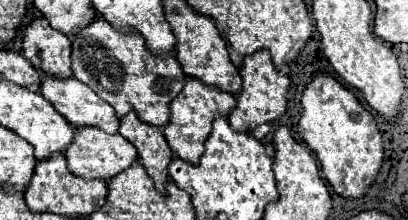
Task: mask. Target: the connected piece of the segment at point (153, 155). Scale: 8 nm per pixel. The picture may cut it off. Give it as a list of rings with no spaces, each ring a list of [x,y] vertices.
[[[127,113],[121,119],[119,133],[137,147],[139,161],[145,167],[147,175],[153,179],[155,189],[165,195],[165,183],[169,181],[169,163],[173,159],[173,151],[167,145],[163,129],[147,125],[139,121],[135,113]]]

